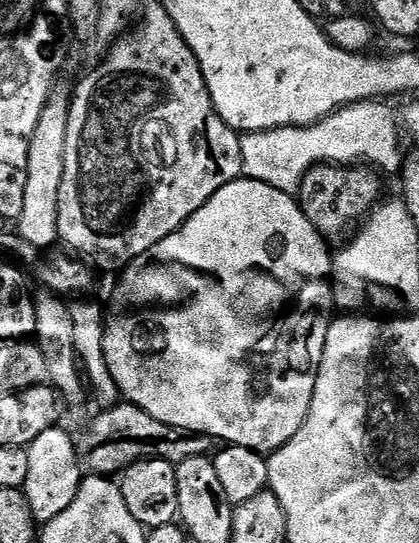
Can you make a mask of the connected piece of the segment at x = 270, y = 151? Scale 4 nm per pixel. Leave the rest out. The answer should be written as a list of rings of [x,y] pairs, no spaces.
[[[381,100],[357,102],[354,106],[343,106],[335,113],[328,114],[314,126],[284,126],[278,130],[241,134],[244,177],[296,195],[301,189],[303,176],[312,166],[332,164],[352,167],[354,164],[364,164],[396,175],[403,161],[403,149],[401,138],[397,135],[397,118],[385,106],[388,105]]]

